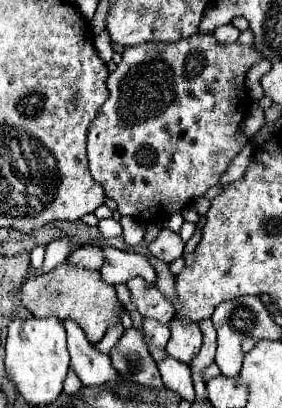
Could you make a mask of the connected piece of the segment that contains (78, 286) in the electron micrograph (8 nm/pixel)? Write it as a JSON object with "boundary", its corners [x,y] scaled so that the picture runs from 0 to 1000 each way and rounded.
{"boundary":[[[241,645],[206,650],[191,664],[135,679],[106,679],[78,699],[78,748],[121,772],[121,777],[206,777],[206,782],[262,782],[291,811],[305,816],[305,831],[340,846],[369,816],[376,792],[411,787],[418,767],[433,762],[433,748],[418,743],[411,713],[397,699],[369,694],[355,679],[355,664],[312,664],[284,654],[248,654]]]}

